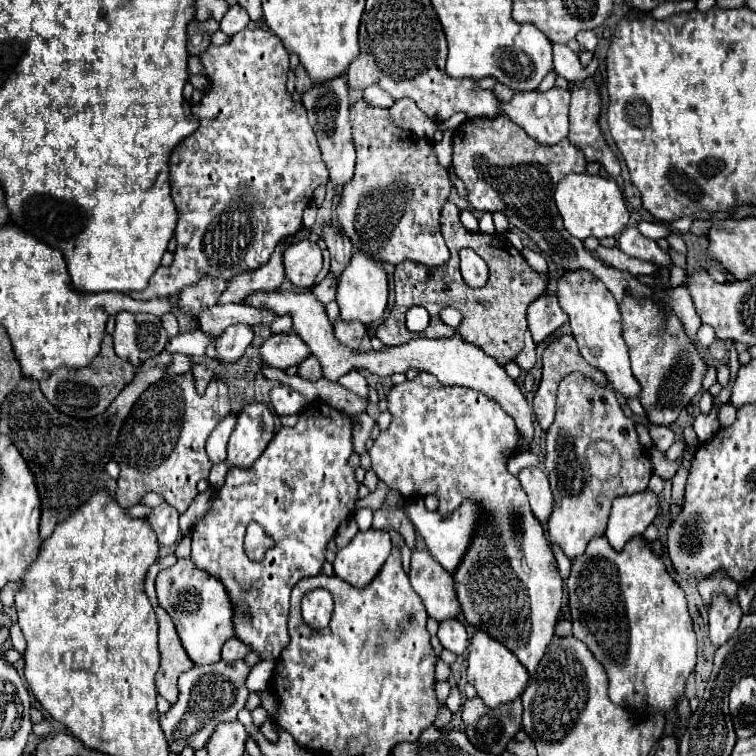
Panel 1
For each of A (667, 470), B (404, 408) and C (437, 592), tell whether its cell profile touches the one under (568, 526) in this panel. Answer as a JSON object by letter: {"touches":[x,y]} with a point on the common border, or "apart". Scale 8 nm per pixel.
{"A":{"touches":[650,462]},"B":{"touches":[547,536]},"C":"apart"}

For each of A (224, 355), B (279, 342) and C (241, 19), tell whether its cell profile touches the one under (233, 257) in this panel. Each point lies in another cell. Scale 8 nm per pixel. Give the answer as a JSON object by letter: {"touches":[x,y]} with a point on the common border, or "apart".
{"A":"apart","B":"apart","C":{"touches":[238,31]}}

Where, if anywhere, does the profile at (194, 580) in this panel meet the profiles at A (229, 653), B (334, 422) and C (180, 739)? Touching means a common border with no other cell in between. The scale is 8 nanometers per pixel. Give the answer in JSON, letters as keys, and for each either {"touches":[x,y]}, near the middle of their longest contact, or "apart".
{"A":{"touches":[223,644]},"B":{"touches":[222,586]},"C":{"touches":[207,664]}}

